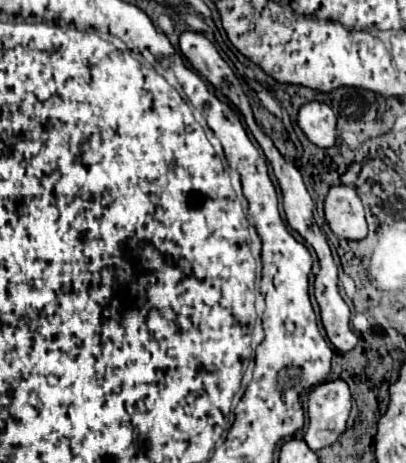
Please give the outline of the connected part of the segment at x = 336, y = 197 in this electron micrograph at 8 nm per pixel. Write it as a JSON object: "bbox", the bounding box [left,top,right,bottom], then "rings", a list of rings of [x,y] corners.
{"bbox":[325,185,367,239],"rings":[[[335,185],[325,197],[325,219],[341,239],[363,239],[367,223],[361,199],[349,185]]]}

